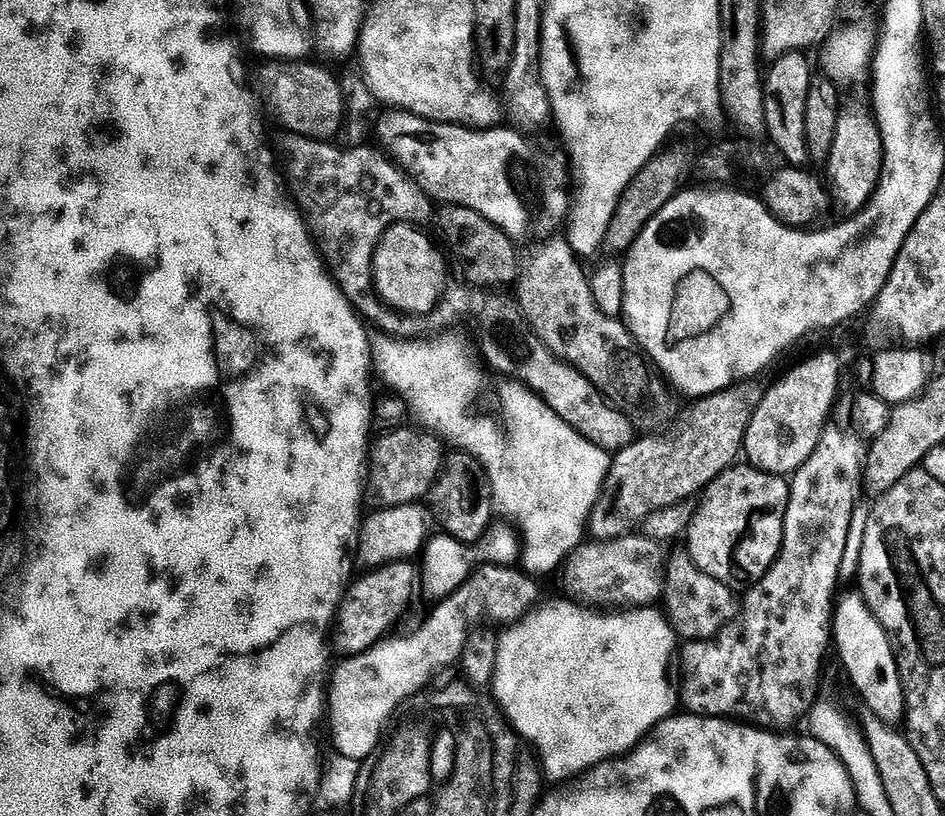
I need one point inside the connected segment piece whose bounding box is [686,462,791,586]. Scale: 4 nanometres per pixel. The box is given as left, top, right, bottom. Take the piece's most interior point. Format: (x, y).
(741, 489)

